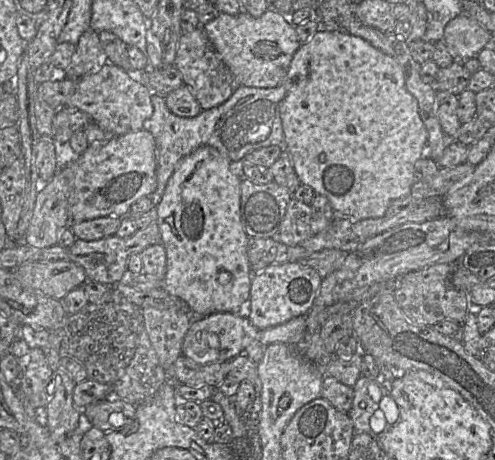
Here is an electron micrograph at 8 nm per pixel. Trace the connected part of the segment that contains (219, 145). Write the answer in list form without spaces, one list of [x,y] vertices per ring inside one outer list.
[[[284,83],[273,88],[240,86],[221,105],[202,110],[193,118],[173,114],[165,103],[165,97],[151,94],[153,114],[143,124],[143,129],[152,134],[156,145],[157,188],[149,196],[158,206],[165,188],[177,165],[187,155],[201,146],[211,146],[231,161],[240,161],[245,155],[270,145],[281,145],[284,140],[279,103],[286,95]]]

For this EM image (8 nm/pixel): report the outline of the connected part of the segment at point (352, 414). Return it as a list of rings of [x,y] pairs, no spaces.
[[[361,375],[355,385],[352,387],[354,398],[352,407],[348,415],[352,420],[355,433],[365,432],[377,440],[378,435],[374,435],[374,430],[370,426],[370,417],[375,410],[381,409],[379,404],[376,403],[368,394],[368,386],[375,385],[379,389],[379,393],[389,395],[389,389],[385,388],[376,379],[367,378]]]

